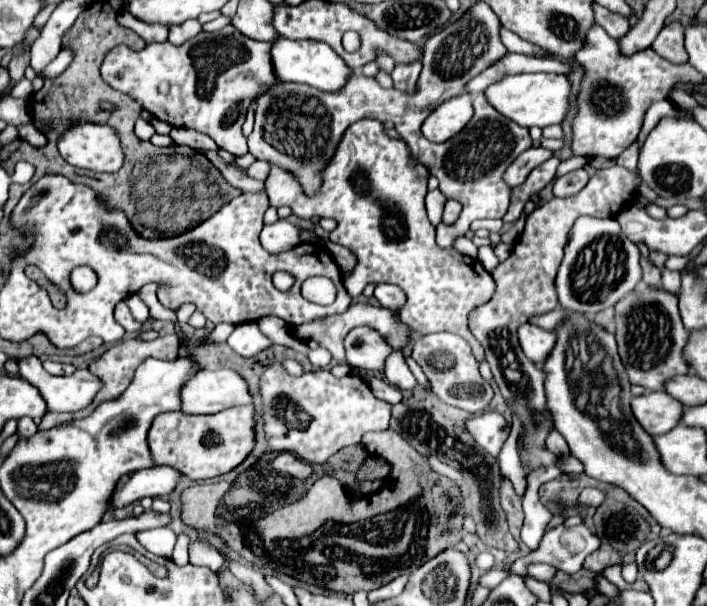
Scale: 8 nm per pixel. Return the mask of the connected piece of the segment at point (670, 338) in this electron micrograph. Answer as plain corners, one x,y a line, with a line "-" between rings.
638,284
632,294
616,304
616,314
616,342
632,384
640,384
648,390
662,390
666,380
690,372
690,364
684,358
688,332
682,326
676,296
666,290
654,290
646,284

